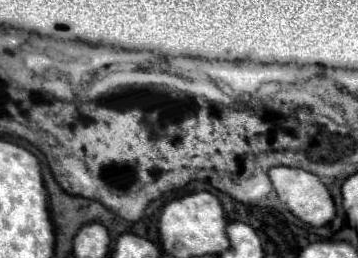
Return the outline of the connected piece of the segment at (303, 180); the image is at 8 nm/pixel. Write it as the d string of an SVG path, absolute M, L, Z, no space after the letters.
M272 167L270 181L280 201L300 221L322 227L334 219L334 201L316 175L294 167Z

